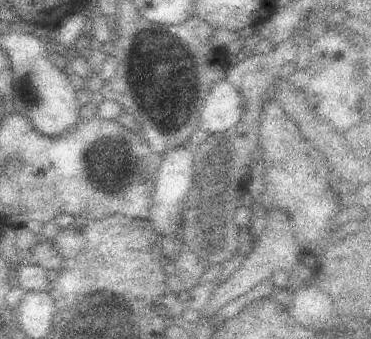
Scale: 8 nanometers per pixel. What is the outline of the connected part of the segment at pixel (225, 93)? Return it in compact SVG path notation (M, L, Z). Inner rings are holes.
M227 79L211 87L203 103L199 127L212 134L222 134L233 129L245 115L245 99L239 89Z

